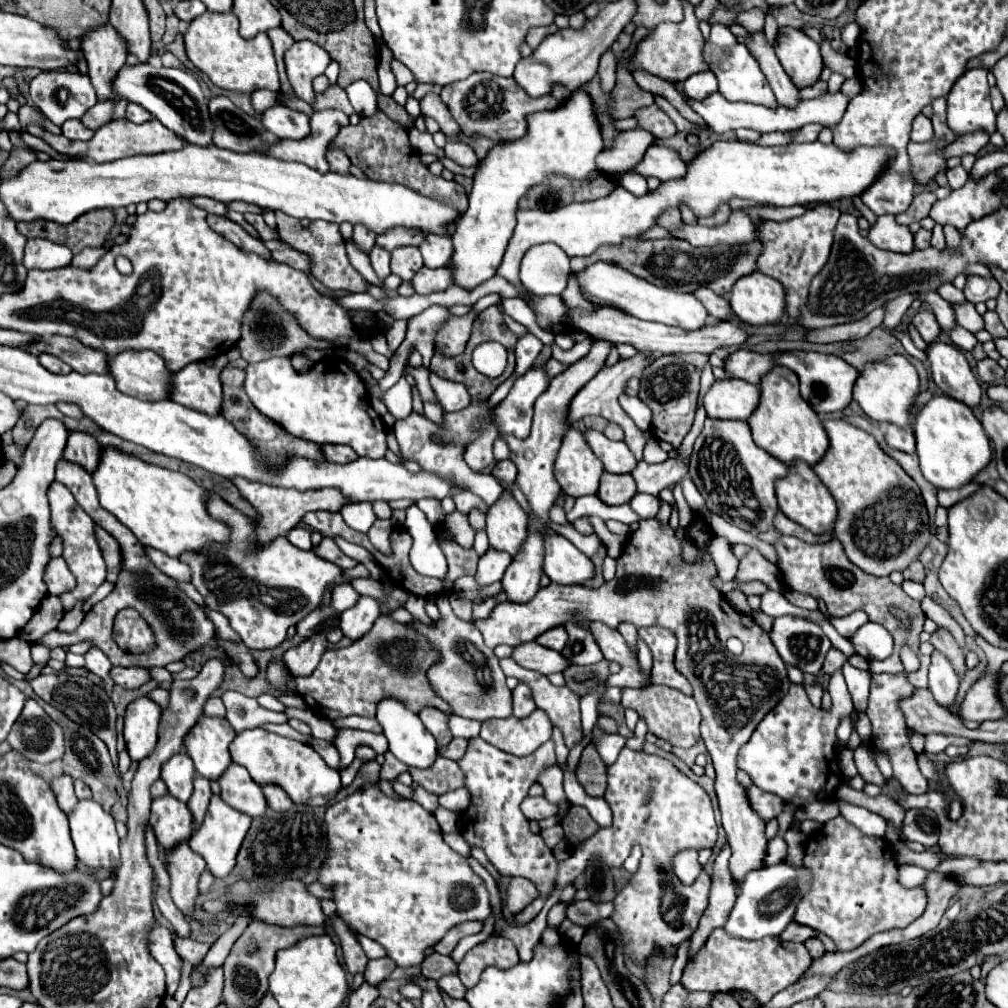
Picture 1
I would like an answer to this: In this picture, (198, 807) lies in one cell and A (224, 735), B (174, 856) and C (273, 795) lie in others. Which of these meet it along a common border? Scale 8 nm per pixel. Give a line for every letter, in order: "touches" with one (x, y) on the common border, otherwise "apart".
A: touches (204, 777)
B: apart
C: apart

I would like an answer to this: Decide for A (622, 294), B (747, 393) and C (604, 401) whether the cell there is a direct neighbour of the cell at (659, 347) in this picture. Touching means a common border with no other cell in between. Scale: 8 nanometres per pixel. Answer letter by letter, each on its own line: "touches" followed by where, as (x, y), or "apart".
A: touches (656, 321)
B: apart
C: touches (644, 350)

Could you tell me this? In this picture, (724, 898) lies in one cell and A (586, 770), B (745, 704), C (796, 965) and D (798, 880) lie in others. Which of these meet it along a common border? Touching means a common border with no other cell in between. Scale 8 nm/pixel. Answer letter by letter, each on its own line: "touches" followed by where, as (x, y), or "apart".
A: apart
B: touches (728, 862)
C: touches (705, 941)
D: touches (731, 907)

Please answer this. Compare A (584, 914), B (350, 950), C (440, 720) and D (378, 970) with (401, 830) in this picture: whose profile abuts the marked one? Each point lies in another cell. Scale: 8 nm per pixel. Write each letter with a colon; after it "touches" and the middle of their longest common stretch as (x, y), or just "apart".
A: apart
B: touches (344, 920)
C: apart
D: touches (392, 959)

